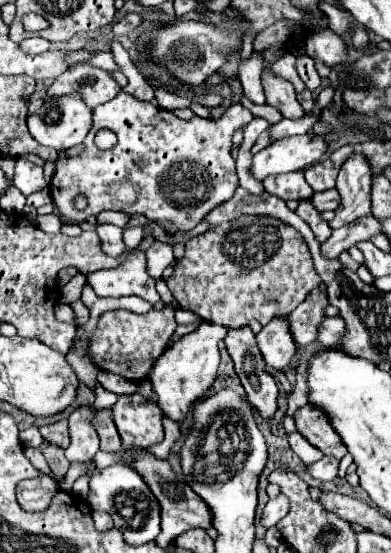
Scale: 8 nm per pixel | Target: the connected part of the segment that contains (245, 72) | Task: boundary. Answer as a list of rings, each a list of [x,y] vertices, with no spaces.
[[[251,52],[249,58],[239,58],[239,80],[243,84],[243,94],[253,104],[265,104],[261,72],[263,72],[263,58],[259,54]]]

